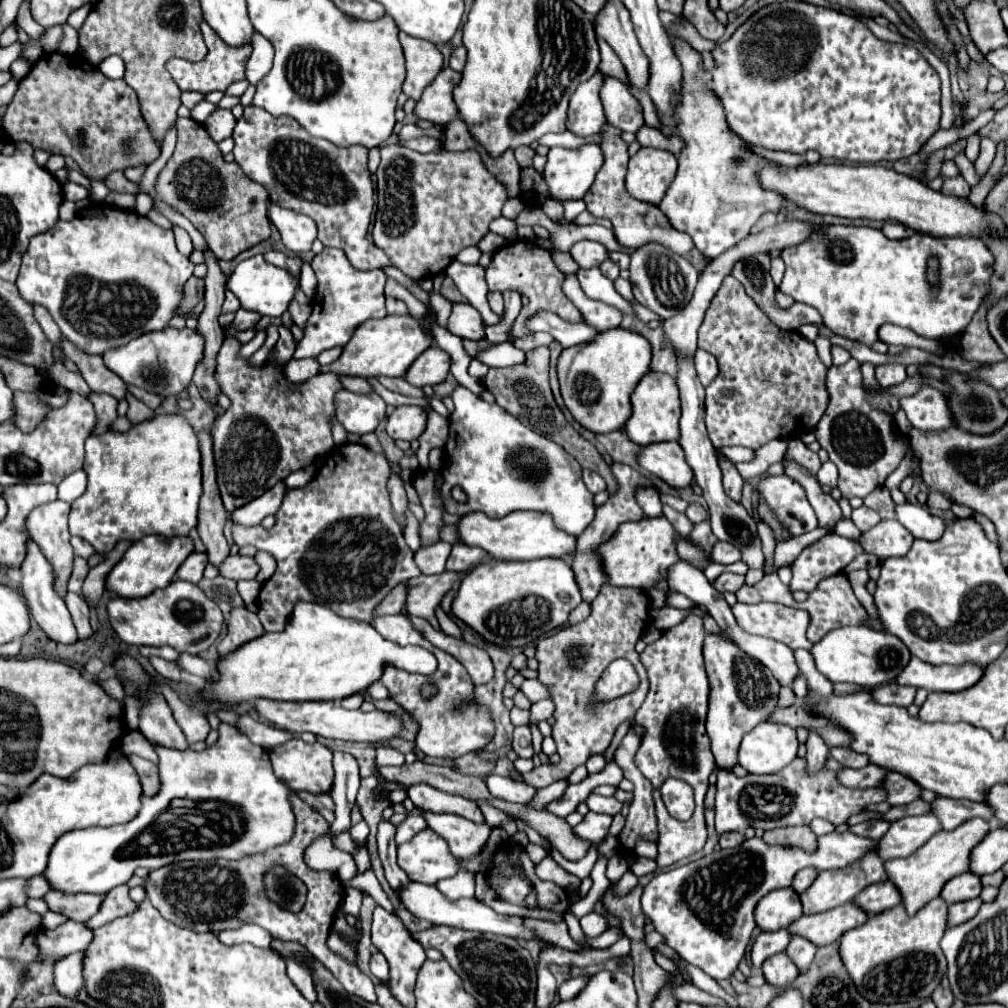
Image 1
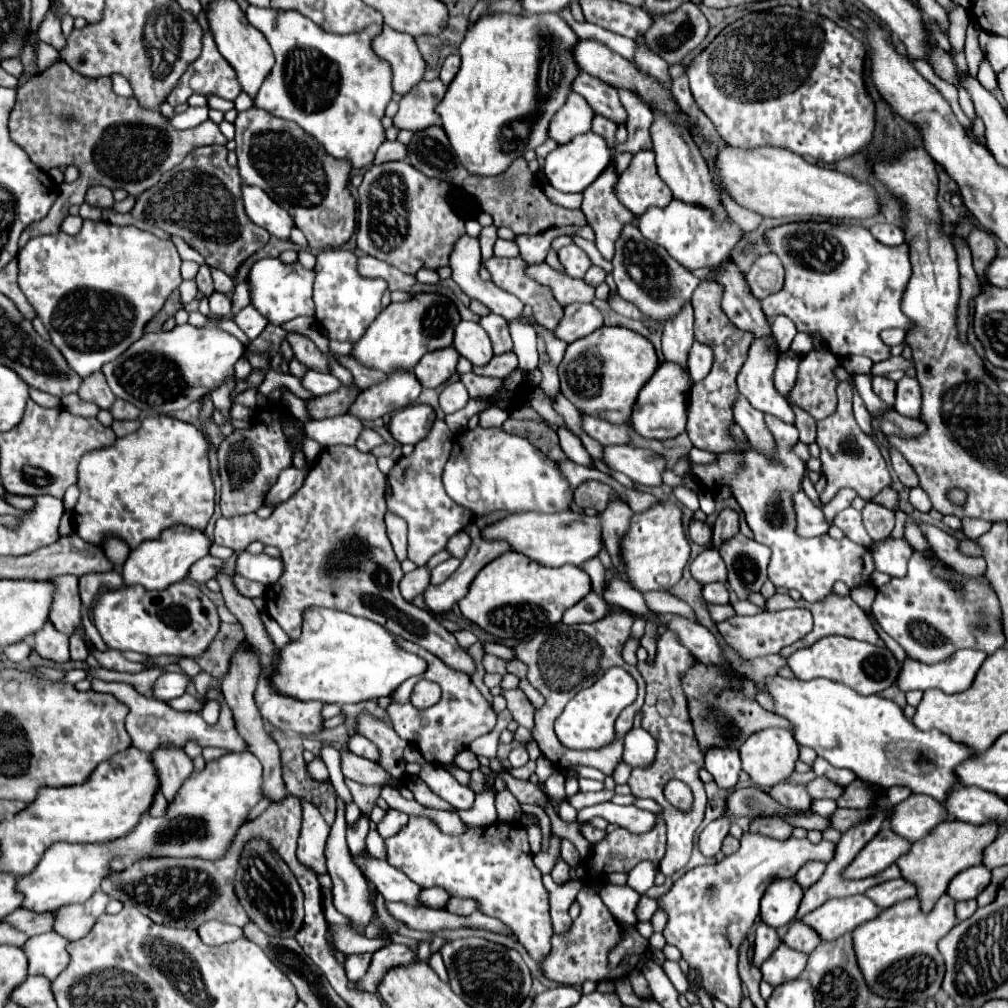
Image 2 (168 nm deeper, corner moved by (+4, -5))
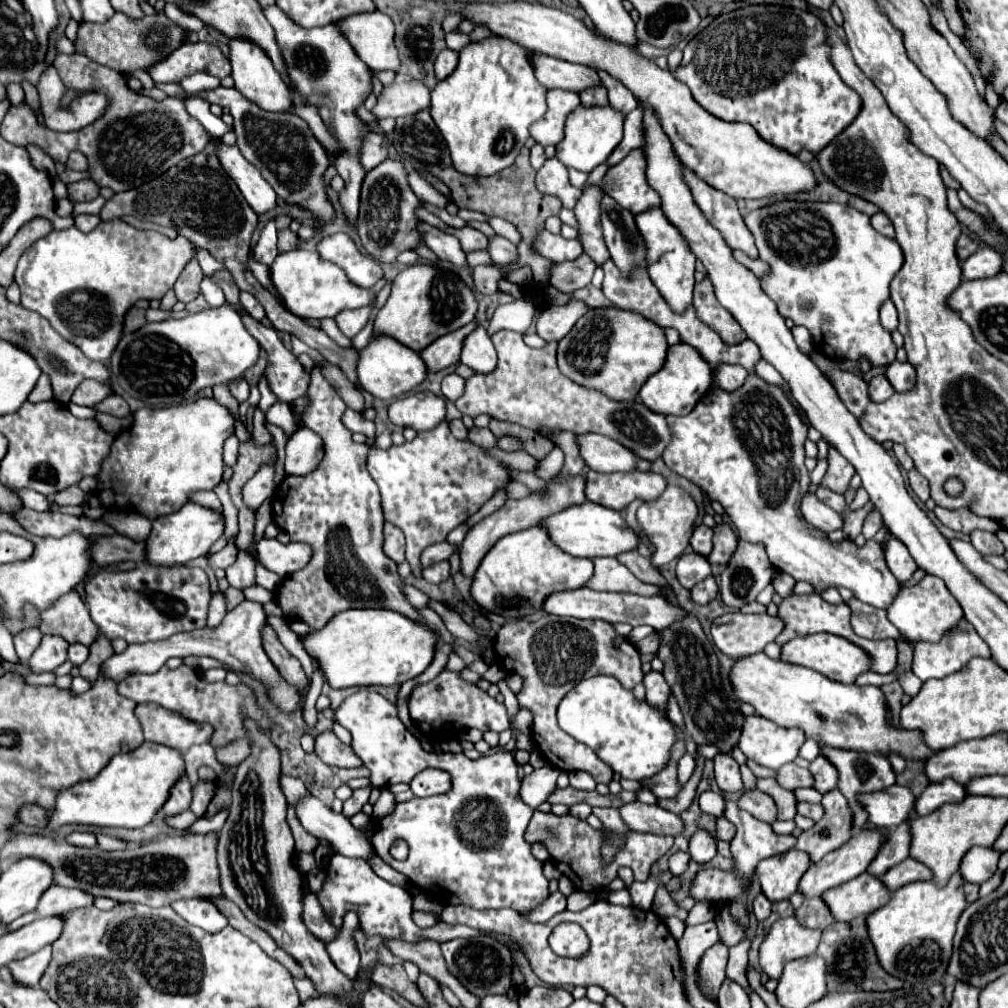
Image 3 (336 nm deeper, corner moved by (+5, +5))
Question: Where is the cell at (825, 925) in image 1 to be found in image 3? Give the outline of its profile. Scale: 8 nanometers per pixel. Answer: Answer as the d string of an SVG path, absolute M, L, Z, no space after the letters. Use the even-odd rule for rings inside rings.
M865 872L837 888L823 892L821 898L825 900L835 920L849 922L885 906L891 898L891 892L881 884L879 878Z

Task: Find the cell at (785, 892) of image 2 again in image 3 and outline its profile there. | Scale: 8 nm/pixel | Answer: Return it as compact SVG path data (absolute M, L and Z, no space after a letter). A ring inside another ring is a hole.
M789 850L771 858L761 860L757 866L757 878L763 894L771 902L789 900L797 892L797 882L809 868L809 856L799 850Z

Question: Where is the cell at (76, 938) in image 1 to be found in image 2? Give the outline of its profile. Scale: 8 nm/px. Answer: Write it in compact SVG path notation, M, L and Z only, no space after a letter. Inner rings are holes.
M52 932L40 934L28 940L28 974L38 974L54 980L66 968L66 938L58 938Z

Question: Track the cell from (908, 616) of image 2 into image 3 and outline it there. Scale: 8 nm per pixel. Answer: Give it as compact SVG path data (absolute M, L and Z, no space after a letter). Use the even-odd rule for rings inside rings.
M925 574L915 586L901 588L887 608L889 622L909 640L909 642L937 642L945 632L953 630L963 618L959 602L951 596L941 578Z

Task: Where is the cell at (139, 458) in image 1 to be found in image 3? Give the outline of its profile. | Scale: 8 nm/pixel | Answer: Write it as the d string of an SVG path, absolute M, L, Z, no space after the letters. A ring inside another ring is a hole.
M201 398L185 406L171 408L141 408L135 412L133 430L121 432L109 456L101 462L101 470L97 474L95 494L105 508L135 508L141 516L155 520L157 516L167 516L177 512L183 504L189 502L193 492L213 490L223 476L223 442L233 432L233 416L227 408L223 408L213 398Z

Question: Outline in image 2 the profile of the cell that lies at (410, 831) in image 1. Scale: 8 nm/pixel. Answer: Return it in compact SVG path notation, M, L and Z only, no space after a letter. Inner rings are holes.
M390 808L390 810L386 810L386 816L376 824L376 832L378 832L382 838L390 838L390 836L394 836L406 822L408 822L408 814Z

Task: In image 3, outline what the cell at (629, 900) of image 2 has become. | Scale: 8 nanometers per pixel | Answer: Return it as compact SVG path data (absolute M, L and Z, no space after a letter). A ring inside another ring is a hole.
M627 888L625 890L613 890L613 892L609 892L607 900L611 904L617 904L617 906L633 906L633 900L631 900L631 894L629 894Z

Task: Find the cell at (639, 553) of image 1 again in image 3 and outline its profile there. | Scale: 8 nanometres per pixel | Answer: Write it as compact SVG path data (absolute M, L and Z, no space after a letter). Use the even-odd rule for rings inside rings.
M667 486L665 492L657 500L639 506L637 522L639 522L641 530L645 532L649 544L655 548L655 552L651 554L651 564L655 568L669 564L671 560L675 560L677 556L683 554L683 550L687 548L689 538L693 534L695 518L697 518L697 504L689 498L689 494L685 490L681 490L677 486Z

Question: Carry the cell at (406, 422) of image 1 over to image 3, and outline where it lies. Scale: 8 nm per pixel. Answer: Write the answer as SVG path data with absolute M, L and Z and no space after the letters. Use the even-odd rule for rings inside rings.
M415 392L389 406L389 420L399 428L433 430L445 418L445 400L433 392Z

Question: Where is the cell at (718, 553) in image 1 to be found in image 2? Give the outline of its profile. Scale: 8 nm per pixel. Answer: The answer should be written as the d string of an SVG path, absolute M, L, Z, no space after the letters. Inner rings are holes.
M712 548L704 550L702 554L698 554L692 560L690 574L700 586L710 584L710 582L726 582L726 566L724 566L720 554L714 552Z

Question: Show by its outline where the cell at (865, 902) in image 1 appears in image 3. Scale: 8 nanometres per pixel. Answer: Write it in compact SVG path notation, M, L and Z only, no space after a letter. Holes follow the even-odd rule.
M905 858L901 864L893 866L887 874L883 874L883 876L881 876L881 882L883 882L891 892L895 892L895 890L899 890L901 886L905 886L905 884L909 884L909 882L931 880L931 878L933 878L933 874L931 874L931 870L929 870L927 866L919 864L919 862L913 860L913 858Z

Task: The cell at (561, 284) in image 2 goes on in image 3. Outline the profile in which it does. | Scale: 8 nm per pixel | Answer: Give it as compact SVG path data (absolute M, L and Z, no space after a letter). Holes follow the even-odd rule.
M495 236L489 240L489 254L497 264L513 264L519 258L517 246L511 244L507 238L503 236Z

